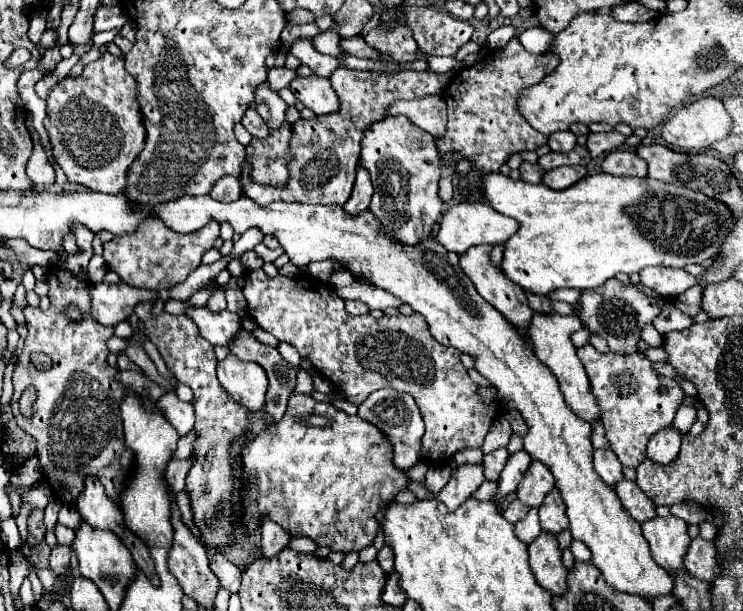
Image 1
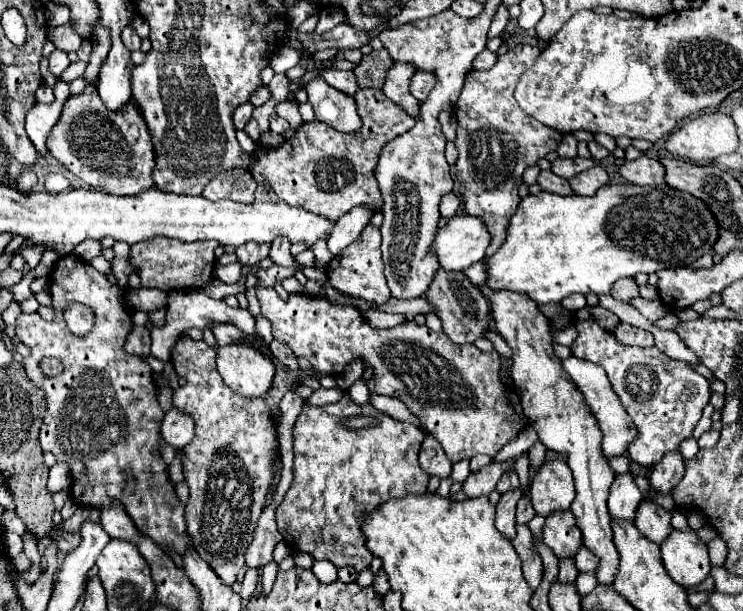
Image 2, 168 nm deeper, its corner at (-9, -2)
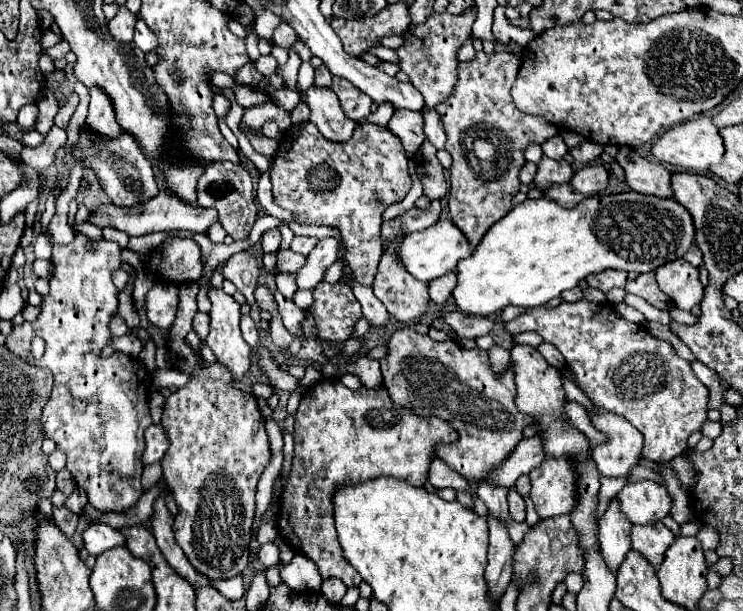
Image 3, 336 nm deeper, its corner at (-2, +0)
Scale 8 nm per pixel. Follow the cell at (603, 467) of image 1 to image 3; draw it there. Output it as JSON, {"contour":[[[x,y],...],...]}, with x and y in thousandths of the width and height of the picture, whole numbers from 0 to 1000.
{"contour":[[[830,817],[820,823],[820,833],[806,853],[806,889],[809,889],[809,905],[814,912],[814,921],[825,938],[836,928],[841,918],[844,905],[849,902],[849,859],[833,836]]]}

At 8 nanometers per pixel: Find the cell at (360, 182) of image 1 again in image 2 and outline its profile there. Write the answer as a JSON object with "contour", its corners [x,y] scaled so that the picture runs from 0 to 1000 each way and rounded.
{"contour":[[[476,339],[474,345],[463,349],[452,362],[452,372],[450,372],[447,385],[441,388],[441,408],[444,408],[444,414],[455,417],[474,394],[479,394],[485,388],[487,375],[495,368],[495,362],[498,362],[501,352],[503,352],[503,345],[498,339]]]}

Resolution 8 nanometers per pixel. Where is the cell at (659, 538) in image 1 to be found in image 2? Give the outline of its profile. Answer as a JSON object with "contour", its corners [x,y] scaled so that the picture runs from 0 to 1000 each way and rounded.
{"contour":[[[904,866],[899,882],[888,889],[888,902],[899,941],[921,961],[939,957],[956,938],[953,899],[931,866]]]}

